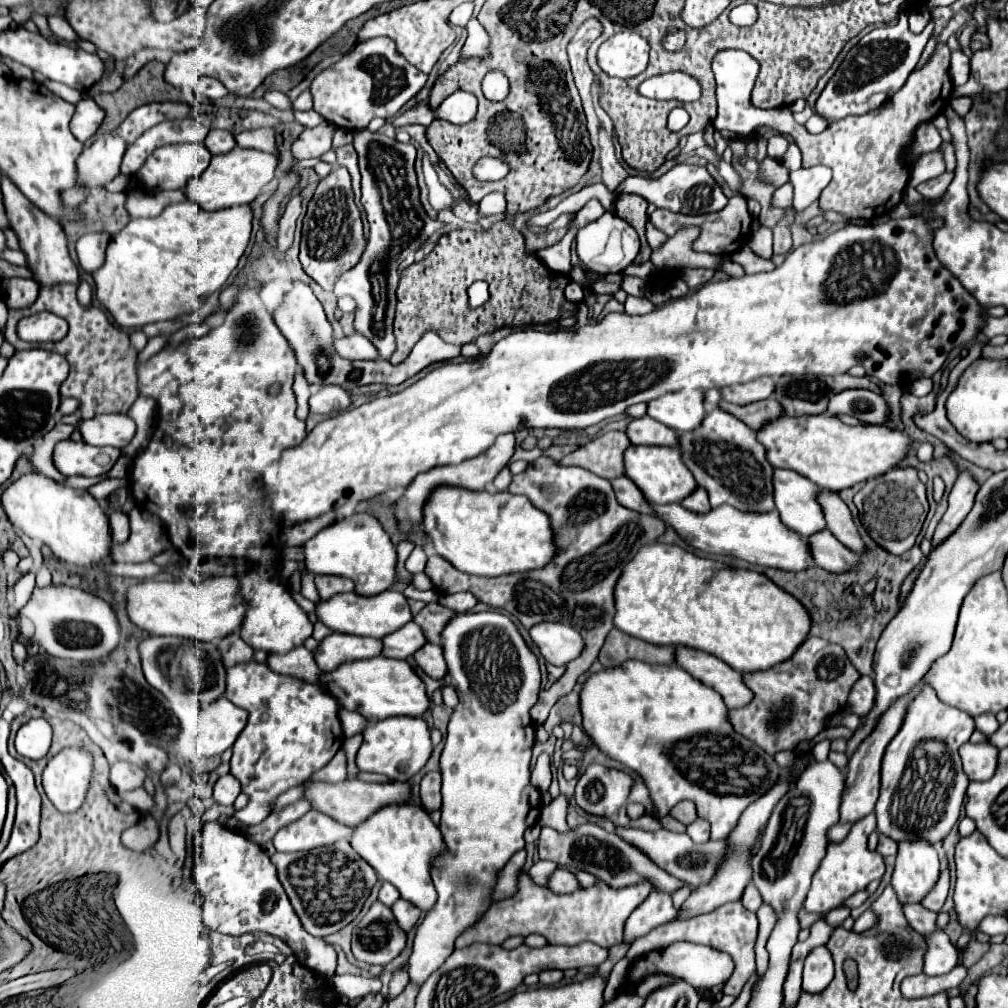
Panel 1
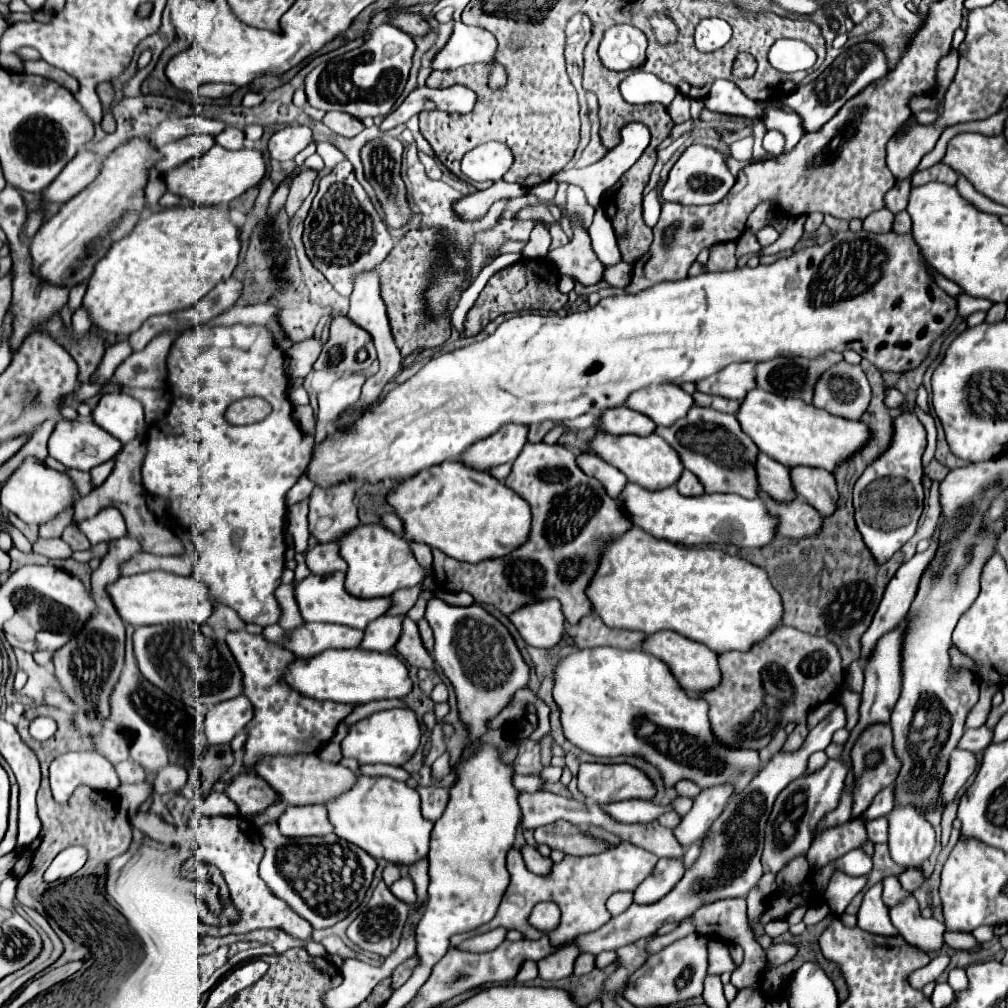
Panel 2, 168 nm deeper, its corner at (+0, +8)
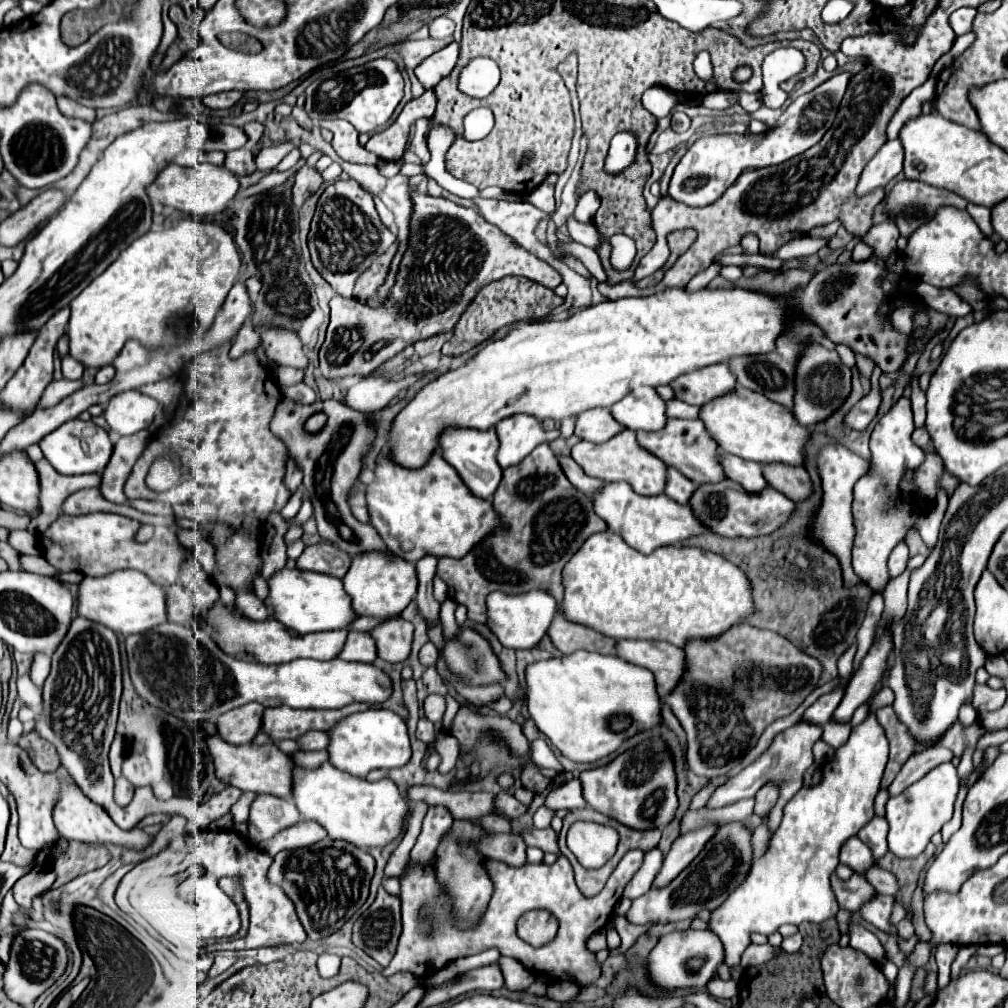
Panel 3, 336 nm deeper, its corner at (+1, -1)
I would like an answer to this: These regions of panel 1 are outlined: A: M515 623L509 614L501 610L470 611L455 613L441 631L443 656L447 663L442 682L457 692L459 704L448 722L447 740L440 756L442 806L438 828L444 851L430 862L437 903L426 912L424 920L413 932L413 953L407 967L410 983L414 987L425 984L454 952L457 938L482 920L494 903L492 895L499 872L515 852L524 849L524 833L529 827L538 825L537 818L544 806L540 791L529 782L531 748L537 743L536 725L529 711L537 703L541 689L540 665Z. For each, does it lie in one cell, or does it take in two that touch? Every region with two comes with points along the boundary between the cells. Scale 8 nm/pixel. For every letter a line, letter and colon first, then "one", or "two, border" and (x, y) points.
A: one

